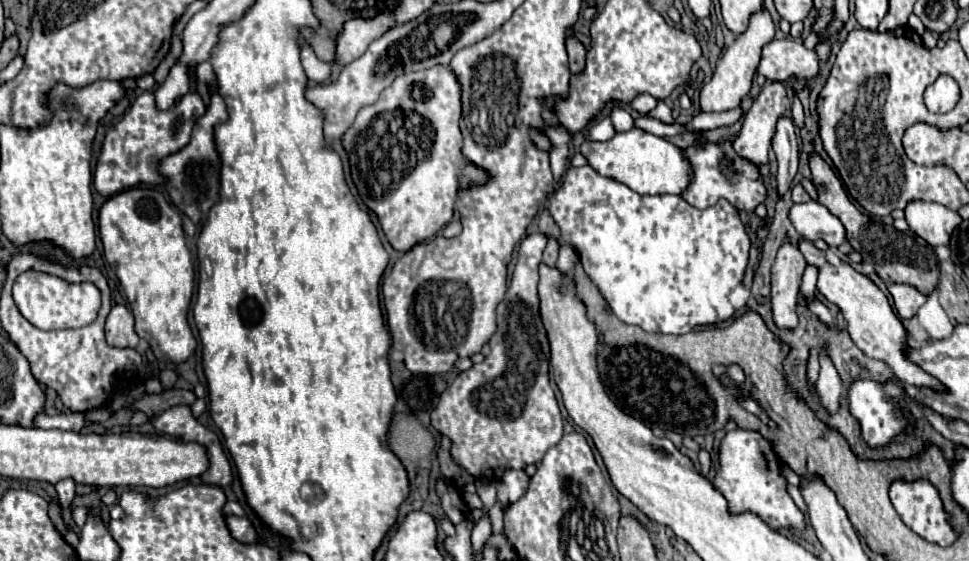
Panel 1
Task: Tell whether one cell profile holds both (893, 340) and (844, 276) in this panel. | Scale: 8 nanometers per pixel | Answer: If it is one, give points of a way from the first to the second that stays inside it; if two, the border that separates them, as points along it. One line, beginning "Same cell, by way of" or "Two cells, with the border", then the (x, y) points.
Same cell, by way of (882, 318)

